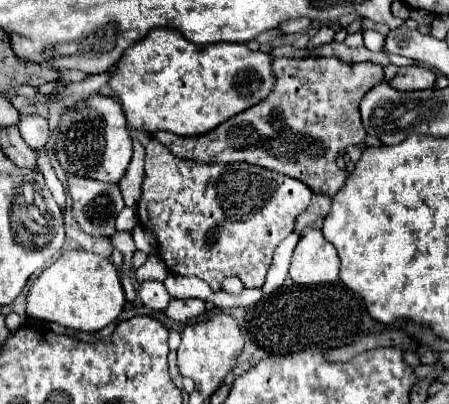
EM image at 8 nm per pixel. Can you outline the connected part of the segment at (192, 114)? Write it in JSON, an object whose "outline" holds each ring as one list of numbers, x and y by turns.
{"outline":[[158,27,126,49,108,81,108,87,120,101,126,121,132,129,142,129,146,133,170,131,176,135,202,135,236,113,262,101,274,87,274,75,270,71,268,53,252,51,244,43,194,45,178,31]]}

